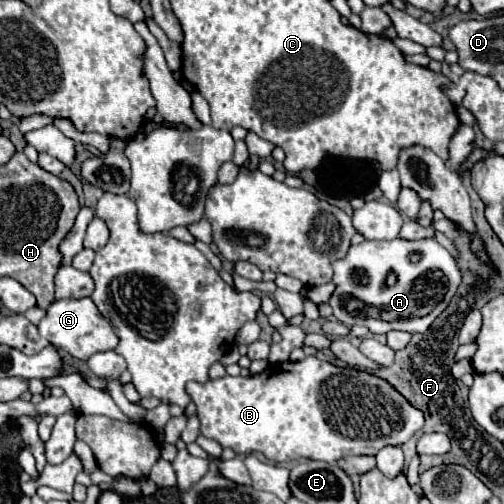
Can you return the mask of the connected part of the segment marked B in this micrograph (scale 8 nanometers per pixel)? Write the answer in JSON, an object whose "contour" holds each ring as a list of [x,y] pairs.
{"contour":[[[306,356],[300,362],[278,362],[254,376],[224,376],[208,380],[206,384],[188,382],[186,394],[196,404],[200,432],[206,438],[232,448],[236,454],[260,452],[272,462],[290,462],[296,458],[310,458],[322,462],[336,462],[348,454],[376,454],[380,448],[404,444],[414,432],[424,426],[424,414],[408,404],[386,380],[356,368],[338,368],[330,362]]]}

